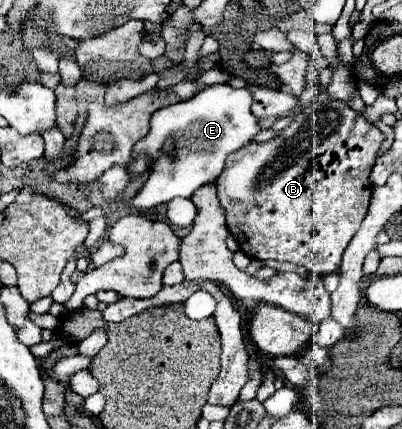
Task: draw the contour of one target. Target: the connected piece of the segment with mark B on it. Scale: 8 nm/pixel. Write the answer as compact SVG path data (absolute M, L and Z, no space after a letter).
M320 68L320 86L322 86L322 94L318 96L318 100L304 108L292 122L288 128L280 130L280 134L276 134L272 140L262 142L262 144L248 144L242 146L240 150L236 150L234 154L230 154L226 158L226 168L224 172L218 176L216 186L218 186L218 198L220 198L220 206L224 208L224 216L226 216L226 224L230 234L238 240L240 250L254 258L254 260L278 260L278 262L292 262L292 264L302 264L306 266L310 272L314 274L330 274L336 272L340 268L340 260L342 254L348 246L348 242L352 240L352 236L358 232L366 212L368 212L368 204L370 204L370 194L372 194L372 186L370 186L370 164L376 158L376 152L380 148L380 144L386 140L386 136L368 120L364 120L364 116L360 116L358 112L354 112L352 108L348 108L344 102L336 102L326 94L326 86L330 84L330 70L328 68Z

